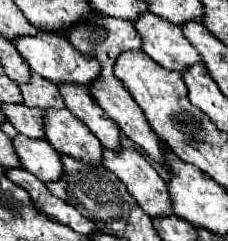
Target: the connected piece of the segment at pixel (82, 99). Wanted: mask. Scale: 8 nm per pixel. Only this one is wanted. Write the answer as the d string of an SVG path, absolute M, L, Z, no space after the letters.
M67 83L67 87L59 87L59 91L65 99L65 107L91 129L91 133L101 141L103 147L107 147L111 151L121 149L121 145L119 145L121 129L97 105L97 101L93 99L93 95L87 87L75 87L73 83Z

